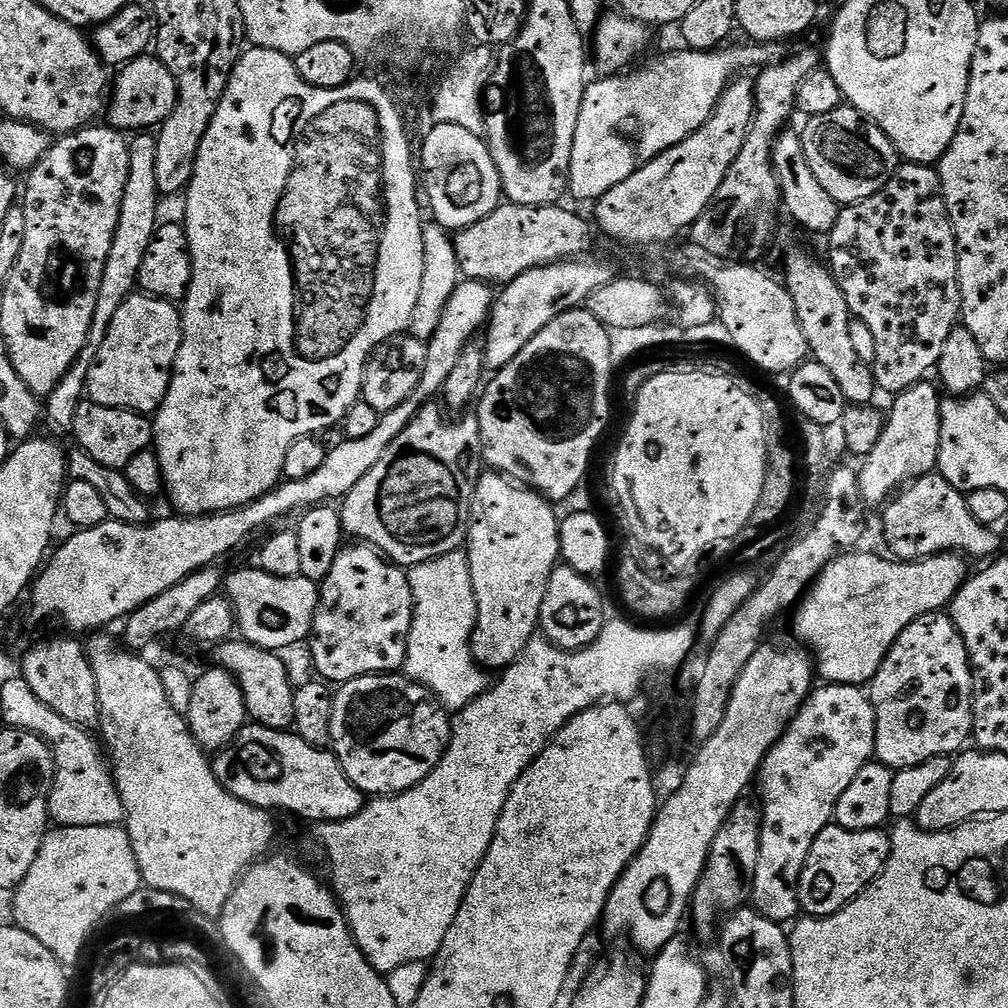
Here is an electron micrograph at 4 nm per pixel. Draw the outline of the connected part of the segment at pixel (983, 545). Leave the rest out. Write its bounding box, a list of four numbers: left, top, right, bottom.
[883,474,1001,560]

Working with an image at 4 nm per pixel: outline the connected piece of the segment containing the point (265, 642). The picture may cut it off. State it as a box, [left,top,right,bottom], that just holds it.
[222,566,320,653]

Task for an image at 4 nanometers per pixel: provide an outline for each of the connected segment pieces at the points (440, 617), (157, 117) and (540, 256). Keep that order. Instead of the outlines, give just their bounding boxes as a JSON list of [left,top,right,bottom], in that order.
[[403,550,490,713],[106,55,176,130],[454,202,594,286]]

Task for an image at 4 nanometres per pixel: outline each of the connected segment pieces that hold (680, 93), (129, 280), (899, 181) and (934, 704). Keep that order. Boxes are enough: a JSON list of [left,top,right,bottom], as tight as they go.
[[569,46,753,202],[46,134,162,430],[827,163,961,393],[870,611,972,770]]

